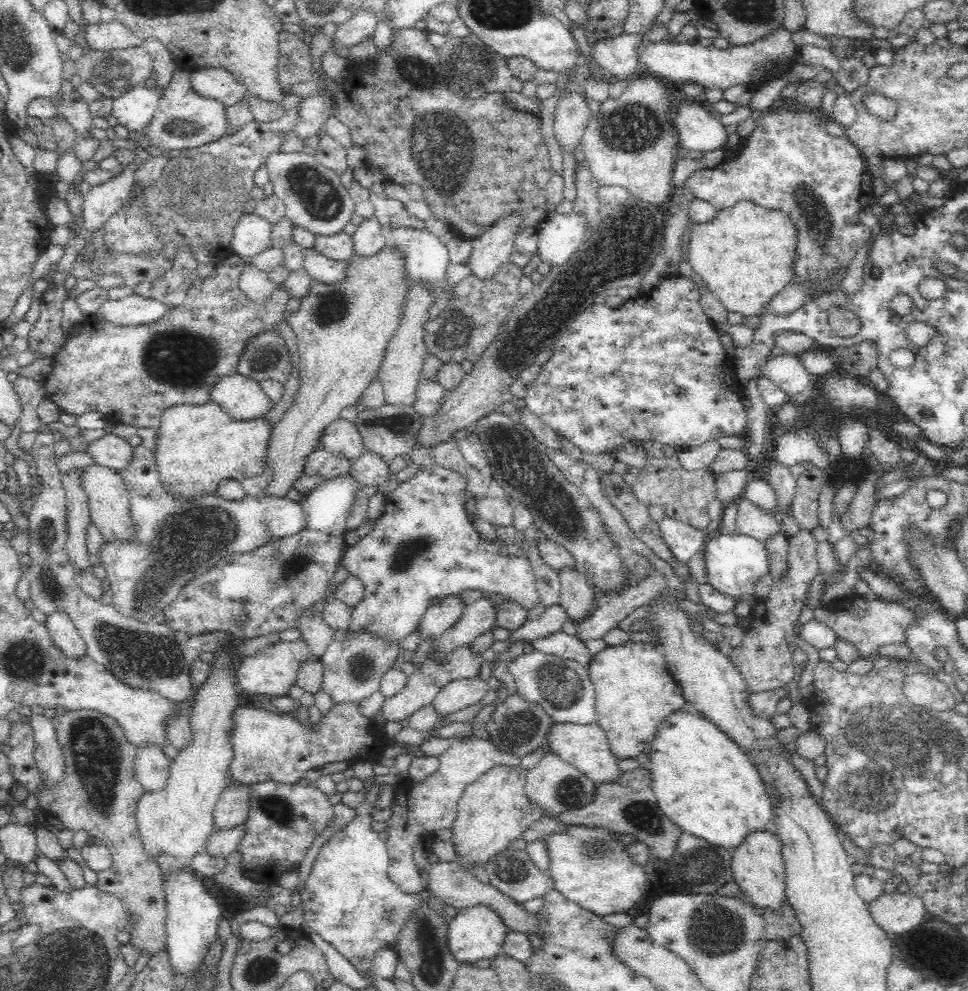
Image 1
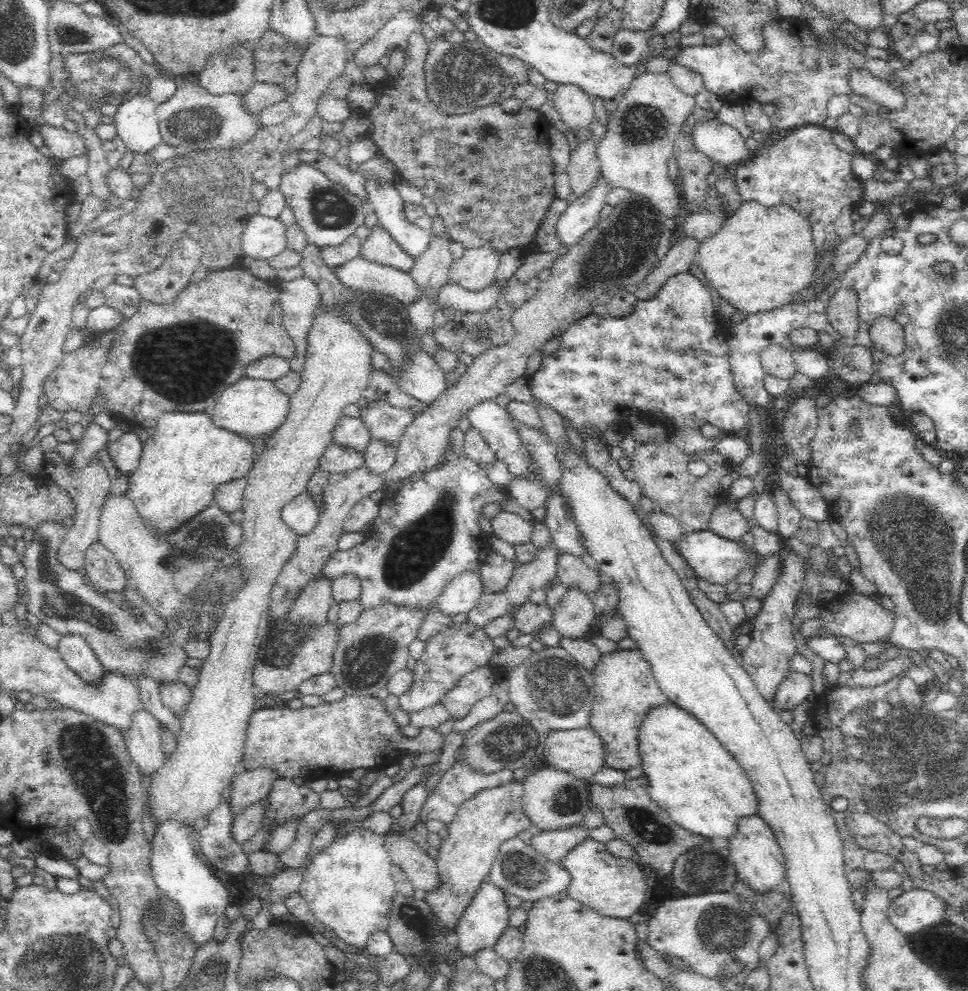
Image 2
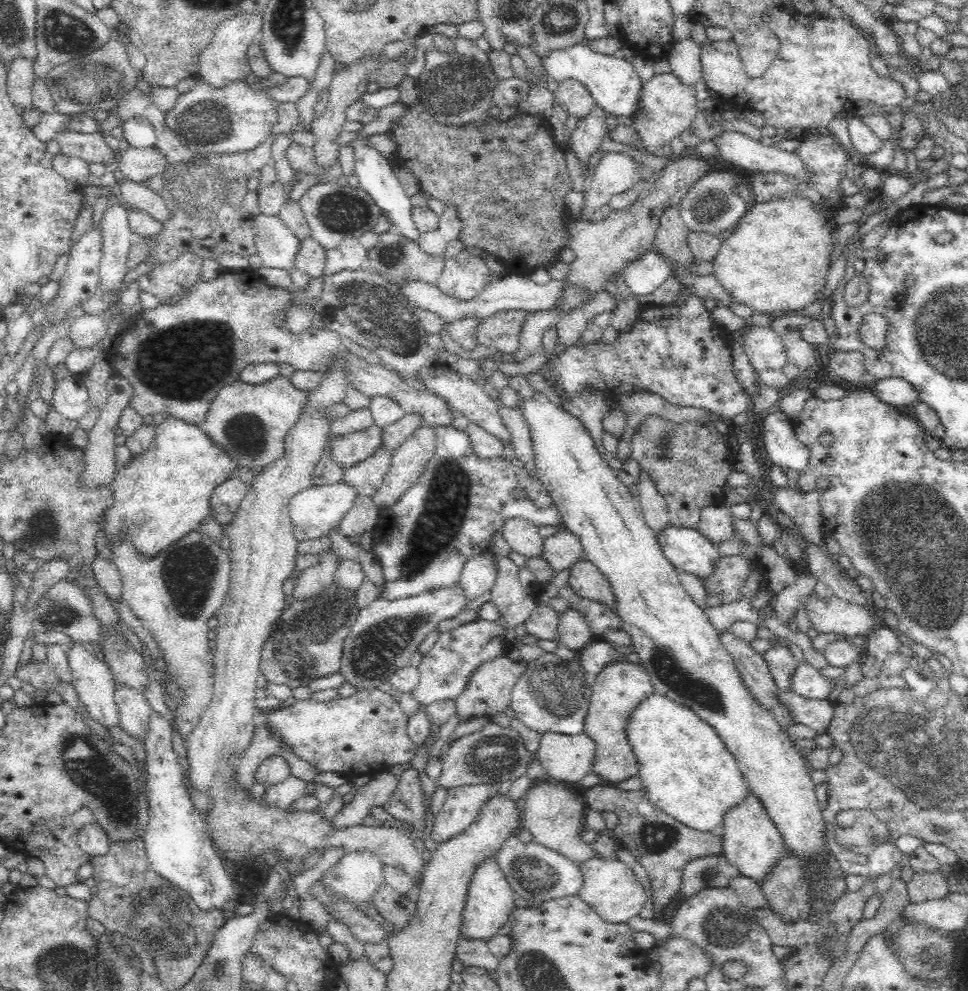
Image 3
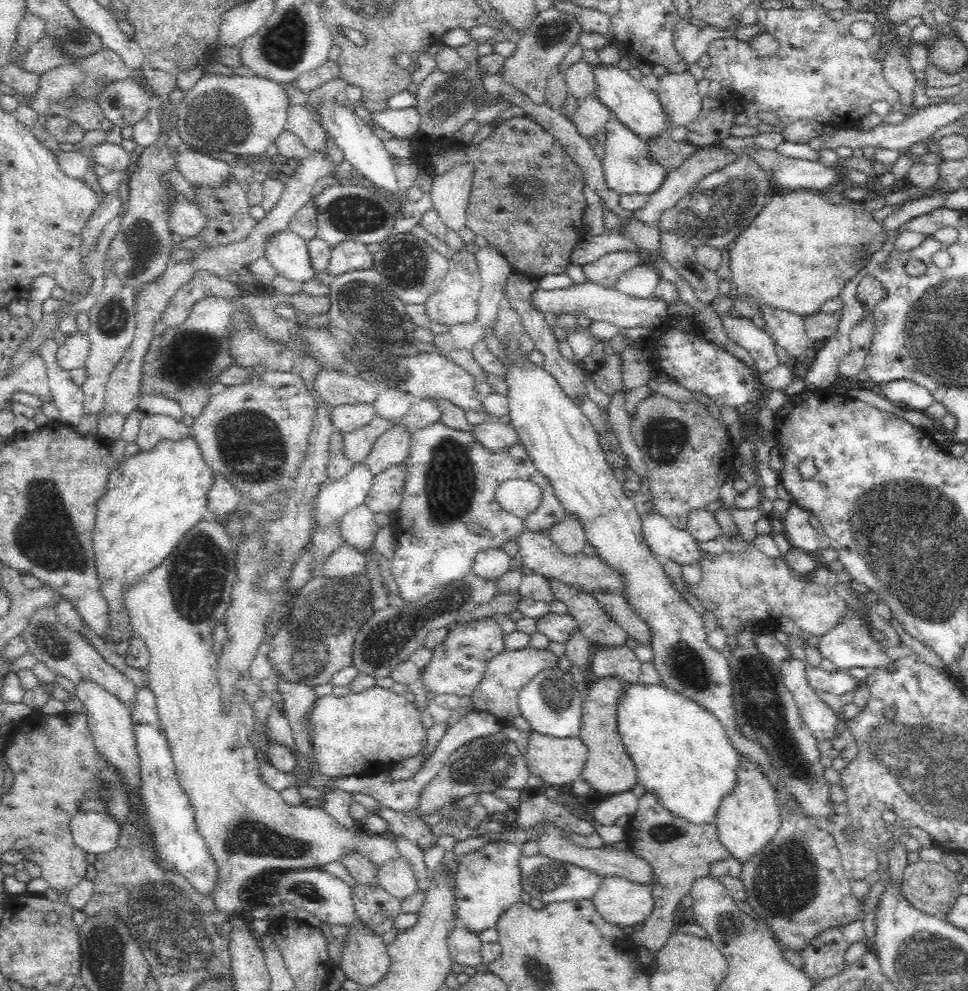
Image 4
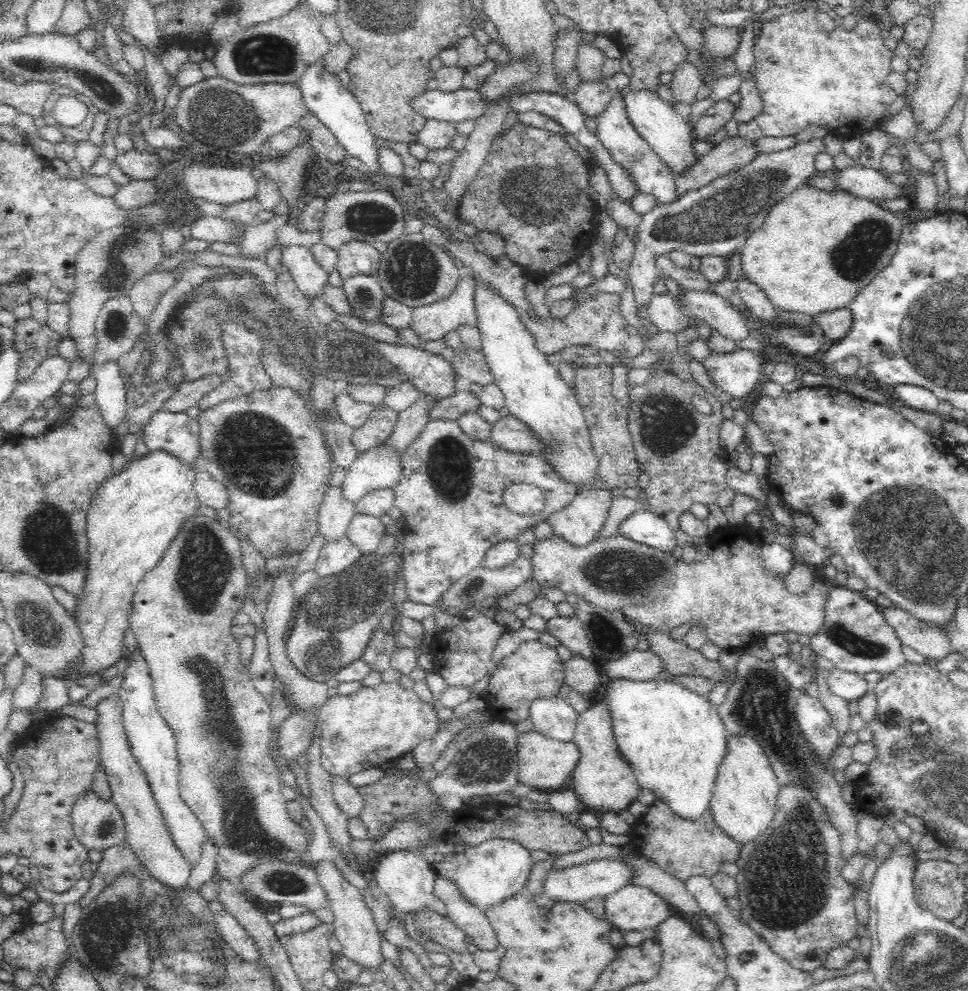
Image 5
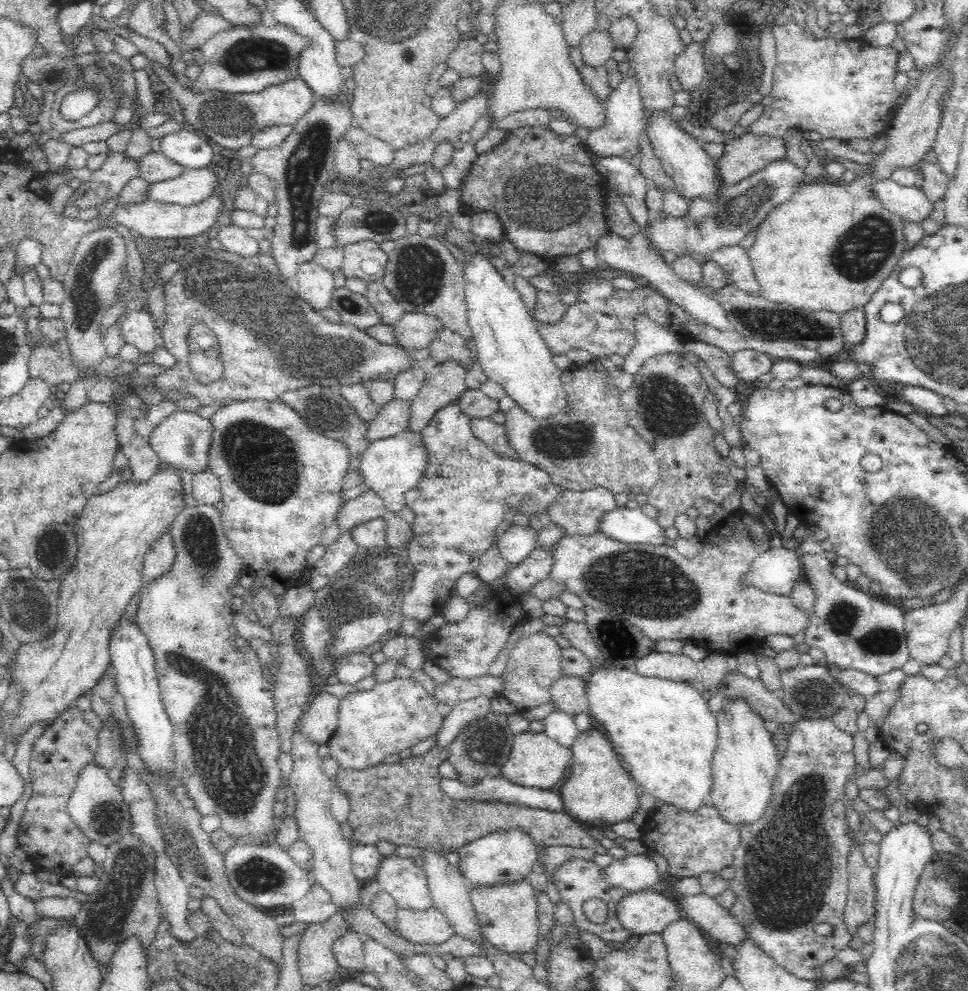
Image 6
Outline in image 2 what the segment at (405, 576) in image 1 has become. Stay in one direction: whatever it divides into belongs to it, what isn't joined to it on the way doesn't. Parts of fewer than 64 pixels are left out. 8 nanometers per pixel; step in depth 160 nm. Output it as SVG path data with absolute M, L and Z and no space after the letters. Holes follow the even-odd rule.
M448 449L444 454L445 463L441 468L430 469L421 480L416 480L396 492L388 492L379 504L379 512L373 521L374 534L365 538L362 544L350 550L338 550L324 564L322 575L335 579L346 574L354 574L360 579L359 596L362 611L375 609L390 603L406 609L428 607L444 592L444 587L462 572L481 574L482 564L486 562L484 540L480 540L478 515L489 503L499 504L511 497L508 487L494 486L488 479L484 466L468 458L466 454L454 453Z

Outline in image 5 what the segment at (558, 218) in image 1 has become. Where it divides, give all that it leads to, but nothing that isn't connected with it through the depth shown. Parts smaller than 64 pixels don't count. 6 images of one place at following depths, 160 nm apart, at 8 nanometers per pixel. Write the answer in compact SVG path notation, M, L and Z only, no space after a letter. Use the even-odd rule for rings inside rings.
M614 93L609 105L597 116L597 138L610 152L612 159L634 179L634 187L644 194L652 194L659 203L668 203L678 200L674 175L666 163L652 151L652 148L639 136L630 119L626 117L622 93Z

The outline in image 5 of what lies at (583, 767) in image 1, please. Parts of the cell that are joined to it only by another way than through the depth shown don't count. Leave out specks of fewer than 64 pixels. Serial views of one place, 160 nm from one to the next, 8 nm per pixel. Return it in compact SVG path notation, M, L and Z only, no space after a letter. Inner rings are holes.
M533 728L517 733L517 753L519 756L518 780L539 791L559 790L560 786L571 778L578 766L579 748L573 741L564 742L548 738Z

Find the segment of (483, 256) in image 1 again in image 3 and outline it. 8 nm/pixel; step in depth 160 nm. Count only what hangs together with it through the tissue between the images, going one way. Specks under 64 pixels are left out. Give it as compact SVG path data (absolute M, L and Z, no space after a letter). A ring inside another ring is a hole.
M464 248L458 256L445 259L436 286L450 297L470 300L485 288L489 274L480 252Z

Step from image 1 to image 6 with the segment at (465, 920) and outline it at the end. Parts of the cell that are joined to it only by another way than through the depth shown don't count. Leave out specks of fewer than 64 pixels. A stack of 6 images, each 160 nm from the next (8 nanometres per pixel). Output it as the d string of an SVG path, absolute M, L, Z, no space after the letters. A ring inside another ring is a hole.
M520 828L488 833L456 849L459 856L458 870L469 888L524 881L536 864L538 847L532 836Z

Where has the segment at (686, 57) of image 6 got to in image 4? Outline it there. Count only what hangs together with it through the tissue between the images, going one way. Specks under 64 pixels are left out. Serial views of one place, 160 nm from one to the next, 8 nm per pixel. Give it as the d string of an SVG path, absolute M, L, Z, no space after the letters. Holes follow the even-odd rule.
M689 71L668 73L659 79L658 96L660 105L670 121L670 128L686 126L701 110L698 82Z

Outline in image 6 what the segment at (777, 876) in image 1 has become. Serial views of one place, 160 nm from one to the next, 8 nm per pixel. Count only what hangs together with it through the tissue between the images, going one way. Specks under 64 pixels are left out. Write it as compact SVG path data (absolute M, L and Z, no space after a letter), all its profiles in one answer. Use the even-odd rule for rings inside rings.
M725 697L716 717L717 745L711 760L713 783L707 803L716 807L720 817L732 825L753 823L765 812L779 770L778 750L772 741L772 732L764 718L742 699Z

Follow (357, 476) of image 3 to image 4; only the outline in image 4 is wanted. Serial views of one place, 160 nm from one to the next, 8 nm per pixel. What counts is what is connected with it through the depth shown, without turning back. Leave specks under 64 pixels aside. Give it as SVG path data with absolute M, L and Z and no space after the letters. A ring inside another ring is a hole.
M394 424L384 434L381 434L368 452L362 465L370 469L372 476L379 475L393 464L398 464L409 455L411 434L404 425Z

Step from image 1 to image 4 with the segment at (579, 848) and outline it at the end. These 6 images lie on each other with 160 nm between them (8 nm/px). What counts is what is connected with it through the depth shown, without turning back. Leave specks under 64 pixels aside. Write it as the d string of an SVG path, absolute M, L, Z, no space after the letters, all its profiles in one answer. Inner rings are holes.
M602 876L598 890L592 894L590 899L604 920L621 927L634 927L638 922L643 922L650 916L650 912L654 908L654 897L647 885L632 882L621 876Z

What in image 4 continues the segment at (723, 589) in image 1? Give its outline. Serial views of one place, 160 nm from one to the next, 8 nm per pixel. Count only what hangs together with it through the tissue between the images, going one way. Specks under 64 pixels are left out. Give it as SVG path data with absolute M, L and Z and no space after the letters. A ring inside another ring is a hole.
M659 513L641 514L644 541L652 553L663 561L671 560L678 565L699 564L704 553L698 542L686 530L680 530Z

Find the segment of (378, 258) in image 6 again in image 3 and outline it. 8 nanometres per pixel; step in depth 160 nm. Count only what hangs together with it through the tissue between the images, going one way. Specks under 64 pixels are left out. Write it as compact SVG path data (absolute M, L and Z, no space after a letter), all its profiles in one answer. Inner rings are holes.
M348 237L336 248L326 250L323 274L334 274L343 269L360 270L367 266L367 249L362 247L358 239Z

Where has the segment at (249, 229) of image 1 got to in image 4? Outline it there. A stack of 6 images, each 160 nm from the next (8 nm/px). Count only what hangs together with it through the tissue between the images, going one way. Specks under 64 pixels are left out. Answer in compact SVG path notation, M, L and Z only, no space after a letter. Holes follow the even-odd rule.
M289 228L268 234L264 257L279 274L290 280L304 283L304 280L316 277L310 265L307 241Z

